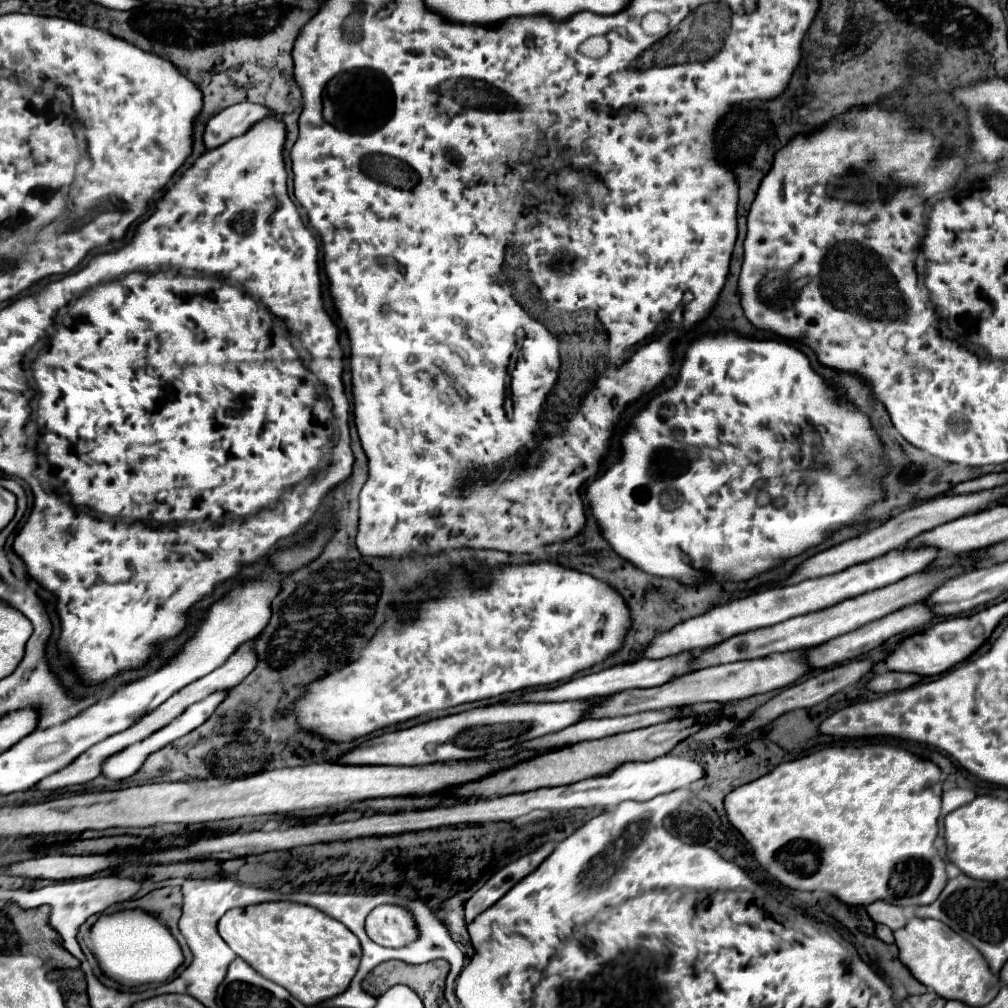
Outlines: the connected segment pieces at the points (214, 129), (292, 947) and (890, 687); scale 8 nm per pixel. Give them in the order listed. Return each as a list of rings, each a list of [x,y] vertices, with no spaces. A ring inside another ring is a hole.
[[[255,102],[233,104],[207,122],[205,134],[203,134],[205,146],[217,148],[217,146],[229,142],[231,138],[243,136],[253,124],[257,124],[259,120],[263,120],[271,114],[273,112],[267,110],[267,106],[261,106]]]
[[[261,902],[229,910],[219,920],[219,936],[239,958],[275,984],[283,984],[303,1004],[317,1004],[343,992],[361,958],[355,934],[317,908],[297,902]]]
[[[883,672],[879,676],[875,676],[867,688],[873,690],[873,692],[879,692],[879,694],[887,694],[887,692],[895,692],[895,690],[903,690],[903,688],[909,688],[917,682],[921,682],[923,676],[919,674],[913,674],[913,672]]]

